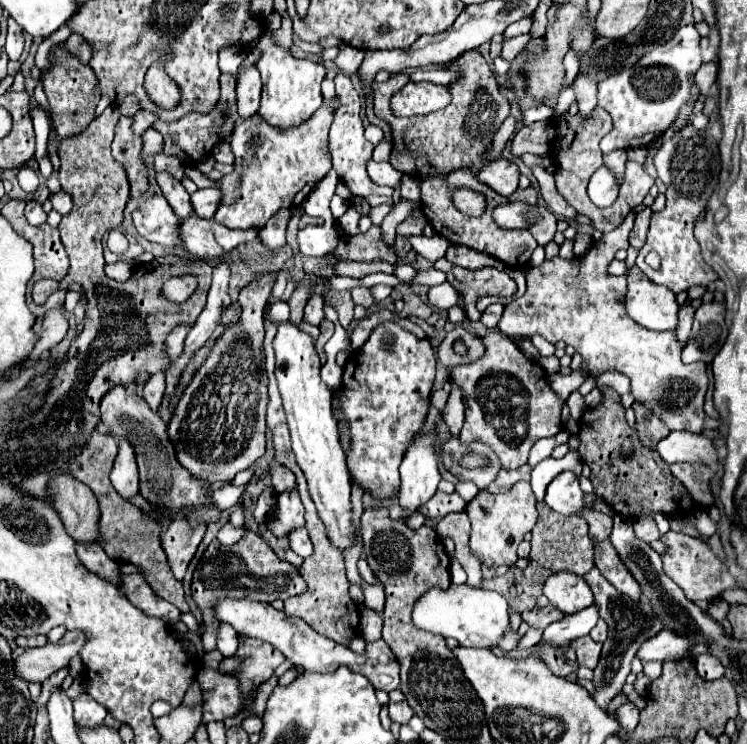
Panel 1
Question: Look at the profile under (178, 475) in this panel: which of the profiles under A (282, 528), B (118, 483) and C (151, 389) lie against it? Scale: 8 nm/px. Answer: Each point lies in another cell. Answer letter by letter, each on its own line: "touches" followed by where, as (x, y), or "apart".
A: apart
B: touches (135, 459)
C: touches (148, 404)

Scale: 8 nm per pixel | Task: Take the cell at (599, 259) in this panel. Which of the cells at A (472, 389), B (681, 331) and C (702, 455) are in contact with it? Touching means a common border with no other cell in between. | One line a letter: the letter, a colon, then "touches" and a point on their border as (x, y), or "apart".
A: touches (504, 334)
B: touches (676, 337)
C: touches (685, 430)

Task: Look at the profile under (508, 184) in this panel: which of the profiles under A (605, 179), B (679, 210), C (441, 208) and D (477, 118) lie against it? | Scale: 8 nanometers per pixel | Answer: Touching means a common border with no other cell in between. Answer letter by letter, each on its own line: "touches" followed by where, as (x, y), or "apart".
A: apart
B: apart
C: touches (491, 187)
D: touches (482, 166)

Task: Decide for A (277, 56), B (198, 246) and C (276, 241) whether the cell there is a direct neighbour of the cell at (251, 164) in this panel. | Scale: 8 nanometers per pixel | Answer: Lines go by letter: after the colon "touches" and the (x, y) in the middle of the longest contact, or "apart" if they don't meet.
A: touches (288, 128)
B: touches (234, 229)
C: touches (274, 213)

